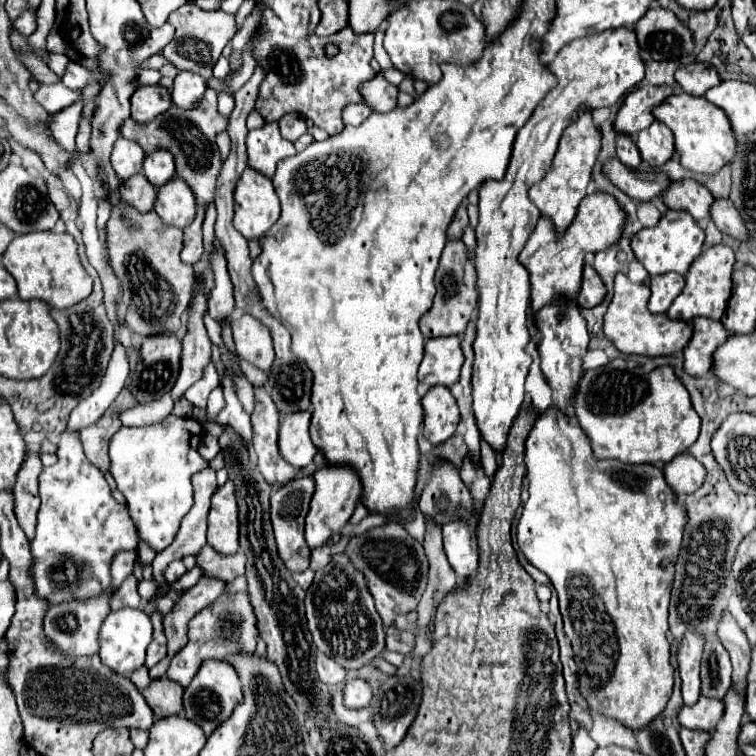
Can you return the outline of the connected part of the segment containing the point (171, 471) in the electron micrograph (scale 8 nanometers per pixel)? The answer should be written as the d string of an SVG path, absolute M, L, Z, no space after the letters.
M169 415L161 423L147 427L121 427L109 445L111 475L117 489L127 499L129 515L137 527L138 536L155 552L161 552L175 539L181 519L193 507L191 477L205 469L209 463L197 453L203 429L193 421L193 447L191 433L185 427L187 419Z

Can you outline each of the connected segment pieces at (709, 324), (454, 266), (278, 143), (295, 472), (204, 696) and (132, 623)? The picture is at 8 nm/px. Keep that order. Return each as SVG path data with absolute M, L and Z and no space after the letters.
M695 317L691 341L683 349L683 357L685 357L683 369L695 377L711 371L711 353L727 337L729 333L723 329L721 321L711 321L707 317Z
M447 241L435 275L435 285L437 285L435 301L431 309L419 319L419 329L427 339L465 333L465 327L477 307L477 297L479 297L475 291L475 281L477 281L475 267L473 267L473 261L469 261L467 257L467 249L463 241Z
M277 121L265 123L259 129L249 131L247 135L247 153L249 153L249 167L261 171L265 177L275 175L275 165L285 159L295 155L293 143L281 137Z
M253 387L253 391L255 391L255 409L251 413L251 425L253 425L251 443L259 457L259 469L261 469L263 477L273 487L277 487L277 485L285 485L287 481L293 481L297 477L311 475L309 471L287 465L287 461L283 461L283 457L279 457L279 449L277 449L279 413L265 387Z
M207 659L201 663L199 673L193 677L191 685L185 689L183 695L187 719L195 721L205 731L205 735L211 735L223 721L227 721L239 701L243 701L243 691L235 669L229 663L217 659Z
M119 609L107 615L103 621L103 627L99 631L99 659L103 665L107 665L113 673L119 673L123 677L131 677L133 671L137 671L145 663L145 653L151 643L153 625L151 619L141 609Z

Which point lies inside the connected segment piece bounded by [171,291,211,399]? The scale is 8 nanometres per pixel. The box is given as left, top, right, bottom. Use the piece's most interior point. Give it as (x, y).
(196, 353)

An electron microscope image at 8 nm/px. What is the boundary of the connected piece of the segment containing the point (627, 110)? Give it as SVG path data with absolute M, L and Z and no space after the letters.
M645 85L645 87L639 87L639 89L633 89L621 109L617 111L617 117L613 121L613 129L617 133L627 133L631 137L635 137L639 131L647 129L655 117L651 115L651 109L655 105L659 105L665 97L669 97L673 93L673 89L669 85Z

